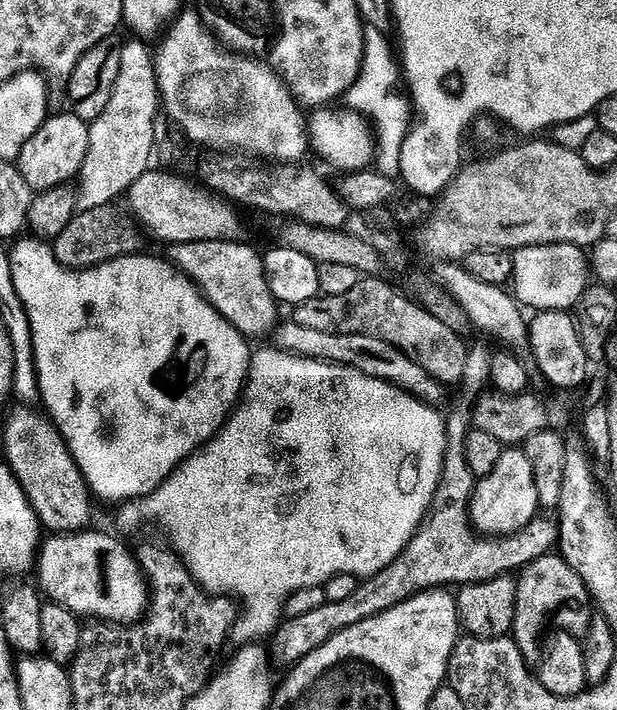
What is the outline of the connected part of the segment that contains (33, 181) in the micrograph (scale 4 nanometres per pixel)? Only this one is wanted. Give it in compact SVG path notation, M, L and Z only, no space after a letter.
M68 112L61 116L52 114L47 117L37 133L26 142L18 159L22 178L26 178L33 190L43 194L51 188L71 185L79 177L90 146L89 127L87 119L84 121L82 117L71 116Z

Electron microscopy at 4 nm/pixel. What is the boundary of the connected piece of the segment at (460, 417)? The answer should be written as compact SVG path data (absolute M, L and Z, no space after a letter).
M473 347L468 354L468 361L464 367L464 379L459 389L460 397L444 420L445 452L444 465L441 467L440 480L436 484L436 491L428 505L427 513L420 521L419 528L409 540L408 545L400 552L396 560L390 561L383 570L375 576L367 577L372 584L372 592L376 592L376 584L384 584L380 592L380 612L409 600L419 592L436 590L441 586L463 586L493 580L505 574L515 573L525 564L534 562L539 556L549 555L548 543L553 543L554 536L542 529L536 528L528 532L523 544L516 534L483 535L473 527L469 519L468 507L471 506L472 492L477 488L477 477L467 460L467 440L470 425L473 423L473 404L478 394L485 391L484 383L489 383L491 370L490 352L484 348Z

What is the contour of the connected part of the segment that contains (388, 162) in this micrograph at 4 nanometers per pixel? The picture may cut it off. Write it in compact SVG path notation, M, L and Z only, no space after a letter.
M374 22L367 23L364 27L364 54L363 65L360 67L360 74L352 84L354 92L346 92L344 102L351 111L359 113L364 119L372 123L375 136L375 152L374 152L374 169L382 176L399 179L401 177L401 148L404 145L404 139L410 131L410 119L408 120L408 112L410 116L409 101L403 96L396 96L396 80L398 84L398 73L400 64L395 56L393 47L392 50Z

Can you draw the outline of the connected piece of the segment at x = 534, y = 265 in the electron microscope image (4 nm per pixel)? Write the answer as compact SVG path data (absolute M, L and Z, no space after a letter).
M570 243L522 247L513 253L512 292L519 303L533 311L571 311L581 303L590 286L590 260L585 249Z

